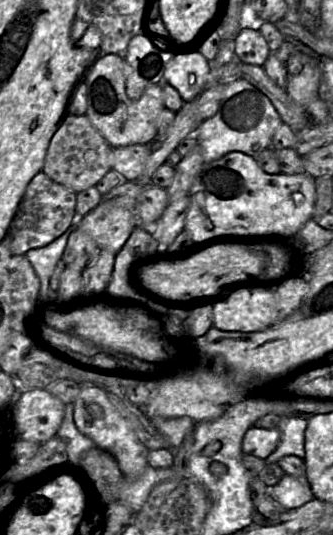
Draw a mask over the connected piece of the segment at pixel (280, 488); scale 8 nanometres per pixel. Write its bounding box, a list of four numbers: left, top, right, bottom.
[272,474,314,509]

